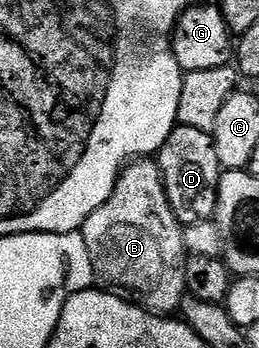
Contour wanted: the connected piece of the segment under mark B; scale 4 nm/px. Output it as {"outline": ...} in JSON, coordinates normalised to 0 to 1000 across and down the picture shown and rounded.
{"outline":[[[510,463],[444,520],[429,572],[378,592],[336,624],[313,652],[313,670],[344,713],[367,784],[394,807],[402,799],[417,810],[409,813],[417,825],[502,851],[556,891],[579,891],[587,902],[660,908],[687,894],[722,845],[714,759],[730,733],[707,687],[707,652],[695,649],[629,537],[629,500],[614,489],[610,463]]]}

